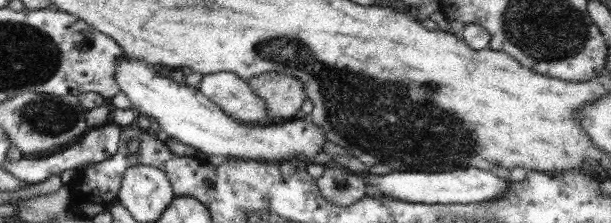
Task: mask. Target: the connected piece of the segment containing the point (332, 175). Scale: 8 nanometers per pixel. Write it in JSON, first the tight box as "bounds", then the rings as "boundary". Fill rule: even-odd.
{"bounds":[315,165,367,207],"boundary":[[[327,165],[315,181],[315,187],[325,201],[339,207],[349,207],[367,195],[367,187],[359,173],[341,165]]]}

